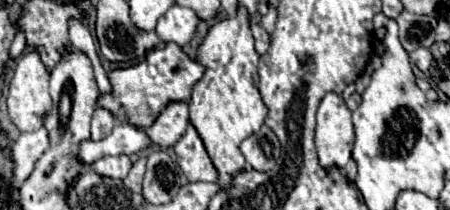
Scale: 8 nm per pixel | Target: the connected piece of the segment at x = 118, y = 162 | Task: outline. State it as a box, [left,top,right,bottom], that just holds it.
[88,155,132,179]

